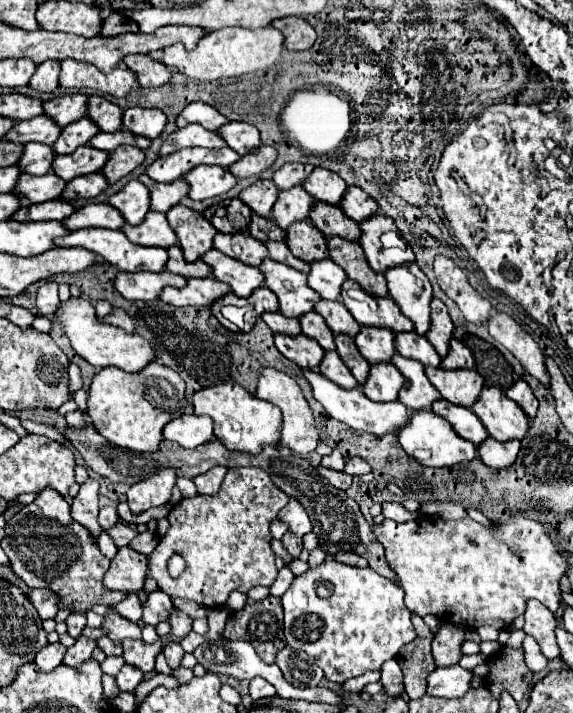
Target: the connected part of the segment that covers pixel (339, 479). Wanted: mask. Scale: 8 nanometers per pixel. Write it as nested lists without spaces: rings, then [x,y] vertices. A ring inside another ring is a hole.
[[[318,467],[320,475],[324,475],[324,479],[328,479],[334,487],[346,491],[350,485],[352,485],[352,475],[346,475],[342,471],[332,471],[332,469],[326,469],[326,467]]]

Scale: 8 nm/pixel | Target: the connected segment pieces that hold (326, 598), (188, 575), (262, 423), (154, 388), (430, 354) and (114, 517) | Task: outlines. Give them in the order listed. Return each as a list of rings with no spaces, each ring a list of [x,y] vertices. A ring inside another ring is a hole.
[[[324,561],[314,569],[298,575],[282,595],[284,605],[284,635],[286,645],[308,653],[308,657],[324,671],[332,683],[344,683],[350,677],[378,671],[384,661],[398,655],[400,647],[410,643],[416,633],[410,621],[410,611],[404,605],[404,589],[394,581],[378,575],[374,569],[358,569],[340,561]]]
[[[236,467],[228,469],[220,491],[216,495],[196,495],[192,499],[182,499],[182,503],[176,503],[168,515],[170,529],[168,533],[160,539],[158,547],[150,555],[150,575],[158,581],[158,587],[166,591],[170,597],[180,597],[180,599],[190,599],[196,601],[202,607],[216,609],[224,607],[226,599],[232,591],[246,593],[248,589],[256,585],[270,587],[272,581],[278,575],[278,569],[274,565],[274,551],[270,547],[272,535],[270,535],[270,523],[276,519],[278,511],[290,501],[284,491],[280,491],[270,475],[262,469],[256,467]],[[178,553],[186,561],[186,569],[178,579],[172,579],[168,575],[168,559]]]
[[[226,381],[214,387],[206,387],[194,393],[192,397],[194,413],[202,415],[208,413],[214,421],[214,435],[220,439],[228,449],[256,453],[264,443],[278,445],[280,439],[280,409],[268,401],[258,399],[256,395],[248,393],[240,383]]]
[[[156,361],[136,375],[118,367],[104,367],[94,375],[88,391],[88,415],[96,431],[100,431],[100,435],[104,435],[112,445],[136,453],[154,453],[164,439],[164,425],[186,413],[188,401],[184,399],[184,389],[186,385],[182,377]]]
[[[408,331],[408,333],[396,333],[396,351],[402,357],[412,357],[424,365],[432,365],[432,367],[440,367],[440,355],[436,353],[436,349],[432,347],[432,343],[428,343],[426,337],[418,335],[416,331]]]
[[[104,507],[104,509],[100,509],[98,519],[100,519],[102,529],[108,529],[108,527],[116,525],[116,521],[118,521],[118,513],[116,513],[114,507]]]

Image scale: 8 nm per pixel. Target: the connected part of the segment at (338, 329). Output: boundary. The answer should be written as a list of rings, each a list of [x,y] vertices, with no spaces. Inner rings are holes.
[[[320,299],[316,303],[314,311],[320,313],[326,319],[328,327],[334,333],[346,333],[346,335],[354,337],[360,331],[360,325],[356,323],[356,319],[346,311],[346,307],[340,301],[324,301],[324,299]]]

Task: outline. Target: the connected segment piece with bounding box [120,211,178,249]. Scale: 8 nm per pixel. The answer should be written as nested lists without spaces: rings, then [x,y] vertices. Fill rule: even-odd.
[[[150,211],[140,225],[128,225],[128,223],[124,223],[124,227],[120,231],[132,243],[144,245],[144,247],[164,247],[166,249],[170,245],[178,245],[176,243],[176,235],[170,229],[164,213]]]

